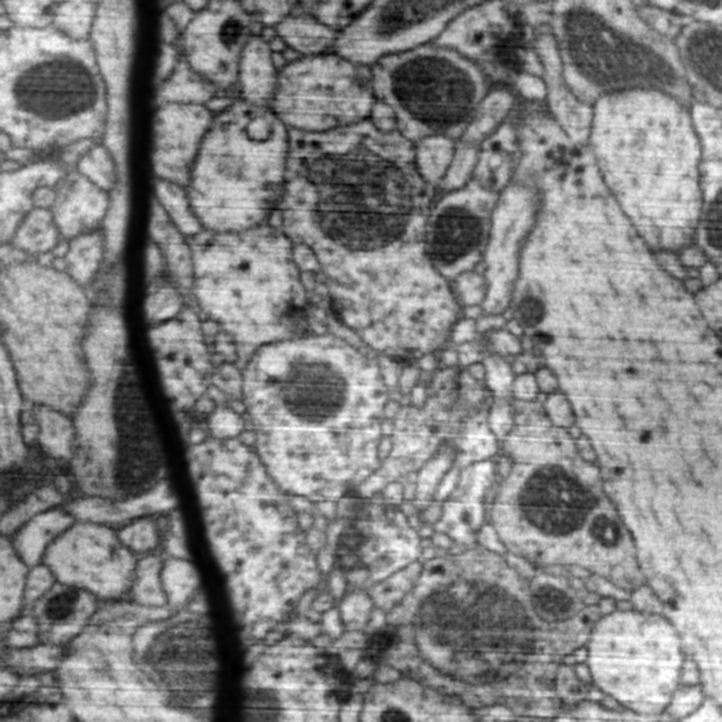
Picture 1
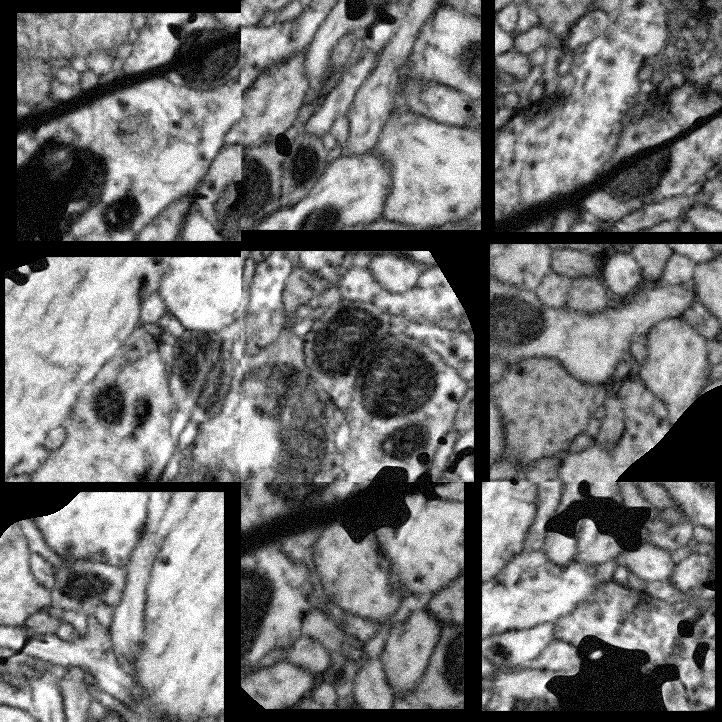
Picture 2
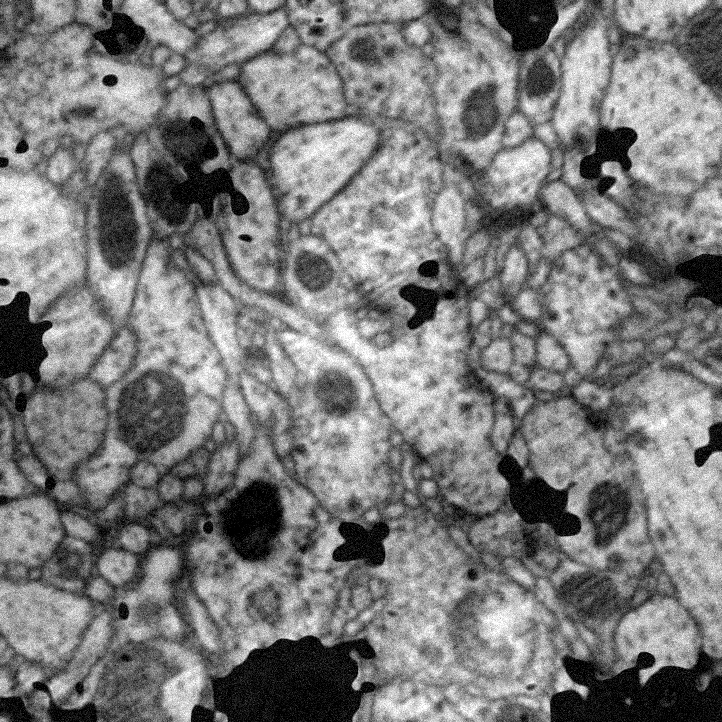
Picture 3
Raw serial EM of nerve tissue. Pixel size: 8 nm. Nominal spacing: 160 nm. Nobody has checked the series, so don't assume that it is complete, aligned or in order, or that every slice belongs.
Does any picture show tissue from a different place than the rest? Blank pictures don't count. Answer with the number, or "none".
none

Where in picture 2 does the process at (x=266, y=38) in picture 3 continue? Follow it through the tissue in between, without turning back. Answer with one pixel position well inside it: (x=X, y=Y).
(x=317, y=622)

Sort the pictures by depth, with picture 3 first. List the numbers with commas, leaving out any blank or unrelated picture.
3, 2, 1

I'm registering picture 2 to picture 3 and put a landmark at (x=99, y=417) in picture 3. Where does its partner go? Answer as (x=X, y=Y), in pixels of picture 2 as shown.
(x=533, y=362)

